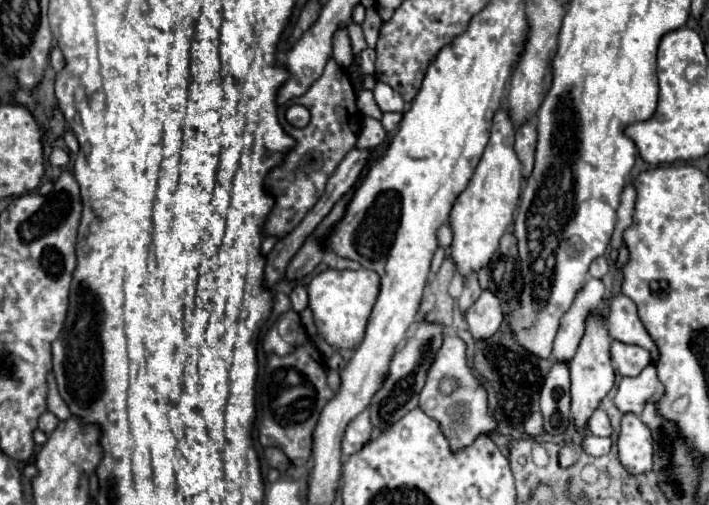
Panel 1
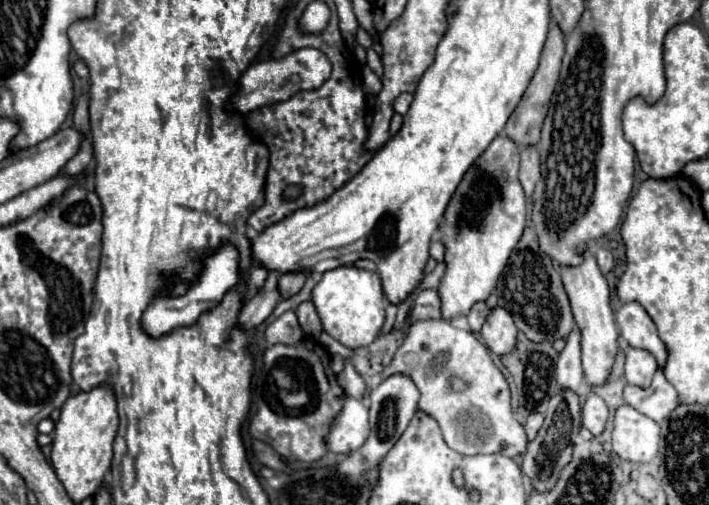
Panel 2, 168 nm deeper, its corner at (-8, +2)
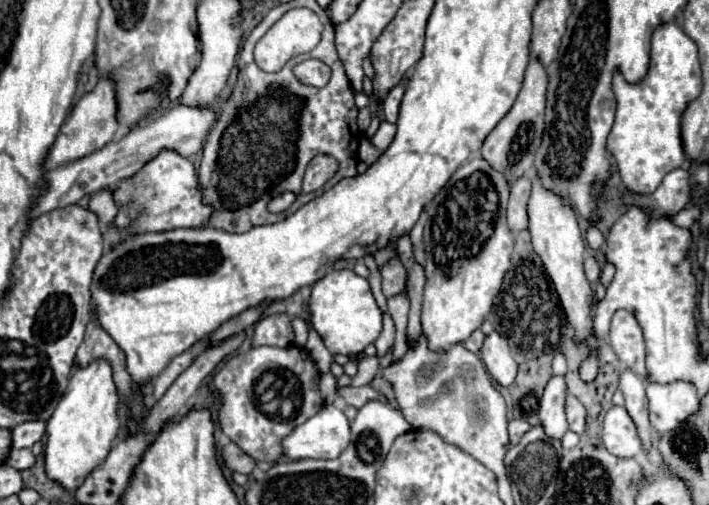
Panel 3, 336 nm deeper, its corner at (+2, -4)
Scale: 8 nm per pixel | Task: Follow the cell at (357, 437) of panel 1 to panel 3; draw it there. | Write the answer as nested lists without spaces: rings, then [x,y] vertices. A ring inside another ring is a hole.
[[[325,405],[315,417],[293,427],[293,431],[281,439],[283,455],[289,459],[335,459],[349,445],[349,427],[349,419],[339,407]]]

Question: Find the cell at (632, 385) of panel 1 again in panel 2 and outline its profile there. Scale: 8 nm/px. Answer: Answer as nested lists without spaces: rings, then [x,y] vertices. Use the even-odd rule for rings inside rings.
[[[657,369],[651,385],[645,389],[627,385],[623,391],[623,399],[627,405],[635,407],[637,411],[641,411],[643,415],[651,417],[657,423],[663,417],[667,417],[667,413],[671,413],[671,409],[675,409],[679,405],[677,389],[665,379],[661,369]]]

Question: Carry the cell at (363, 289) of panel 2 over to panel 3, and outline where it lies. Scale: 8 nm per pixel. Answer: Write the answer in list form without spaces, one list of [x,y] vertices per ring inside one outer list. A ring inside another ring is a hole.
[[[351,269],[331,271],[323,279],[313,285],[313,293],[309,299],[311,307],[311,323],[321,335],[325,347],[337,355],[361,353],[367,345],[371,345],[381,333],[381,309],[375,303],[369,281],[353,273]]]

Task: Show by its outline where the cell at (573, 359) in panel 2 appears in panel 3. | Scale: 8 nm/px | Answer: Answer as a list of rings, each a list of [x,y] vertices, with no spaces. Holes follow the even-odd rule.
[[[551,377],[539,403],[539,421],[549,439],[561,439],[567,431],[567,419],[565,419],[565,407],[563,407],[565,395],[567,395],[565,379]]]

